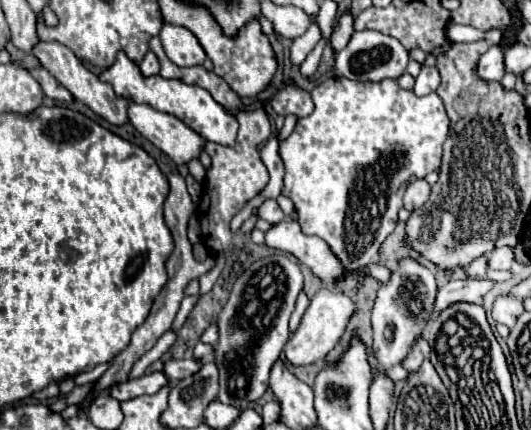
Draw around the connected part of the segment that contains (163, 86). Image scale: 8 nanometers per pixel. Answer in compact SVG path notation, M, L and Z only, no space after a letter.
M119 52L115 62L107 70L103 70L99 74L99 78L113 86L113 90L117 92L117 98L149 104L151 108L155 108L159 112L177 116L181 122L185 122L189 128L193 128L197 134L201 134L209 142L217 142L223 146L235 144L235 136L237 136L237 128L239 128L237 118L231 112L225 112L225 108L221 108L221 104L217 104L213 100L213 96L209 96L209 92L205 92L205 88L185 84L183 80L165 80L159 74L141 76L139 66L133 60L129 60L129 56L125 56L125 52Z

